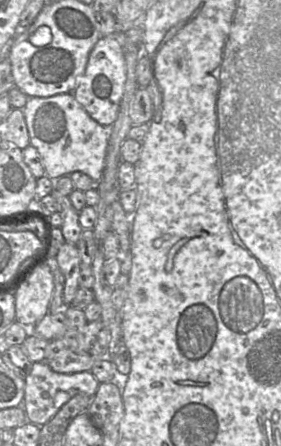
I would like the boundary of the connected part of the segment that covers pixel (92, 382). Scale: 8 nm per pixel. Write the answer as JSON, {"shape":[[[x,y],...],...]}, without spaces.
{"shape":[[[45,361],[33,362],[25,378],[25,394],[22,403],[27,421],[40,427],[43,426],[75,395],[86,394],[94,397],[99,384],[91,371],[64,374],[53,371]]]}

